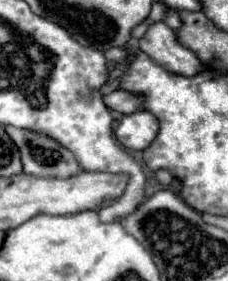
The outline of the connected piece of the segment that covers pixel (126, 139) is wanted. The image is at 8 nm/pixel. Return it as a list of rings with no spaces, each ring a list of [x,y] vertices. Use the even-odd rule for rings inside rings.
[[[139,110],[133,114],[125,114],[115,124],[115,136],[127,150],[145,150],[157,136],[157,120],[153,114]]]

